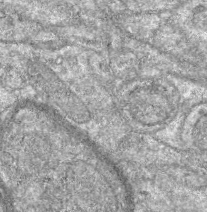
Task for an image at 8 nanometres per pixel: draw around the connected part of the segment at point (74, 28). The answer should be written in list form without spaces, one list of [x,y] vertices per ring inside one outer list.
[[[73,22],[53,29],[65,44],[74,44],[88,51],[109,52],[106,34],[98,29],[88,27],[80,22]]]

